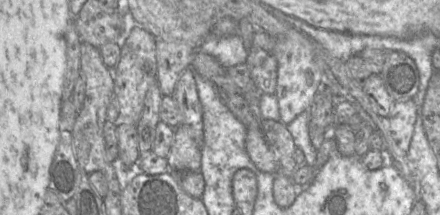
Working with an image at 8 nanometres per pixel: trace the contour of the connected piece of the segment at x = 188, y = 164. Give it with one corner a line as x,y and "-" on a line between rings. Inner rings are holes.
186,126
174,129
174,139
168,156
169,171
176,174
196,172
201,167
201,146
189,135

